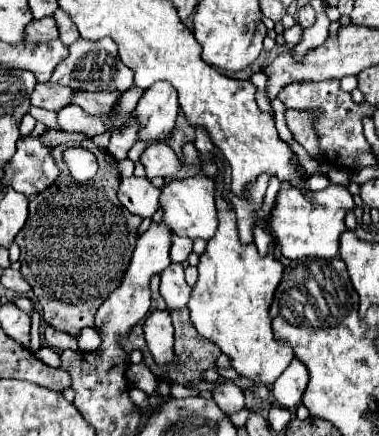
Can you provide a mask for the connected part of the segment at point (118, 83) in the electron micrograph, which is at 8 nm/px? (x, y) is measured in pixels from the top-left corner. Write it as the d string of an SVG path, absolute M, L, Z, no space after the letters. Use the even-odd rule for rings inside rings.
M110 37L98 41L78 39L68 47L68 51L70 55L54 69L50 83L58 83L82 91L118 91L118 93L124 93L134 85L134 73L118 59L116 43Z

